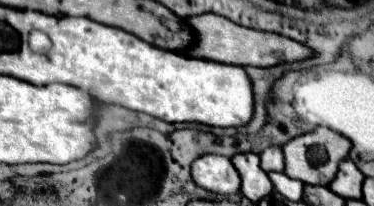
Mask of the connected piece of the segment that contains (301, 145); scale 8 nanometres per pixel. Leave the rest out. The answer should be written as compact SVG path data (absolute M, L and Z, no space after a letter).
M317 127L313 133L295 137L293 141L283 145L285 173L307 185L329 185L333 181L333 177L337 175L339 163L347 157L349 149L351 149L351 143L345 137L341 137L339 133L333 133L325 127Z

